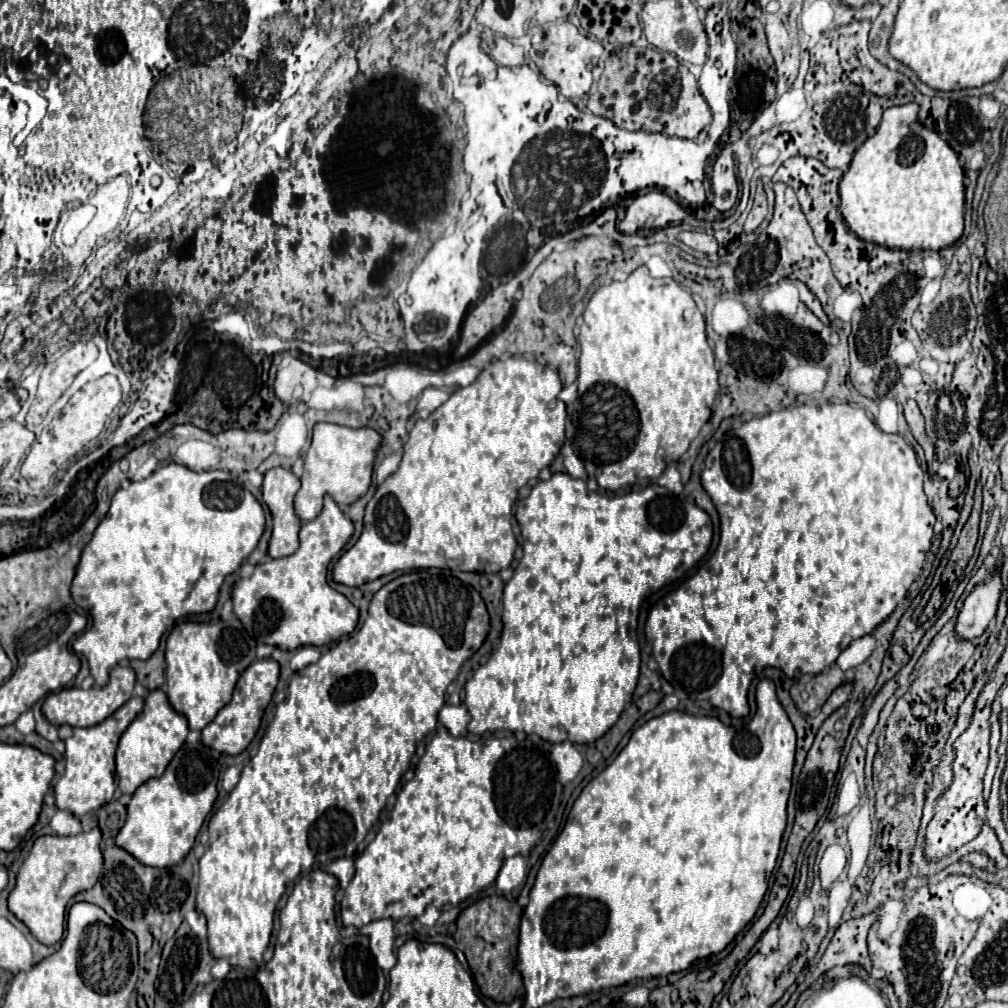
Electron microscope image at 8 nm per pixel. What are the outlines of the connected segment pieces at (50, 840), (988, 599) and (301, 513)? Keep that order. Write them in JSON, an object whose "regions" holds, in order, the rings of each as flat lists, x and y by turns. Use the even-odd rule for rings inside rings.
{"regions":[[[100,829,74,837,42,835,34,841,28,857,24,859,16,885,8,895,8,909,30,929,30,933,44,945,54,945,63,939,66,920,66,903,72,895,94,887,102,867]],[[994,571,986,583,974,587,974,591,964,601,962,611,958,613,958,619,954,625,956,637,970,641,980,637,986,631,988,621,996,615,1000,589,1002,589,1002,583,1000,583,998,571]],[[316,423,312,445,304,455,304,473,300,477,302,487,294,497,294,511,300,521,312,521,320,513,324,495,330,495,336,503,354,503,362,497,372,479,372,467,376,449,380,447,380,435,370,427,352,429,336,423]]]}

